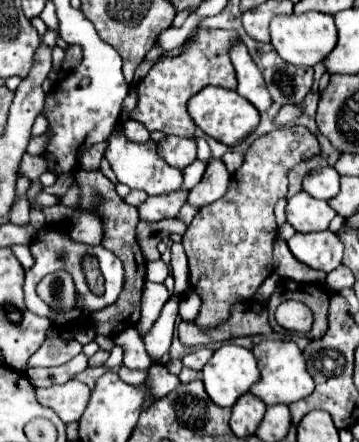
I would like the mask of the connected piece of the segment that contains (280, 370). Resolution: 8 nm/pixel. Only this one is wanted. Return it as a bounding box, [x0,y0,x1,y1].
[250,340,314,406]

